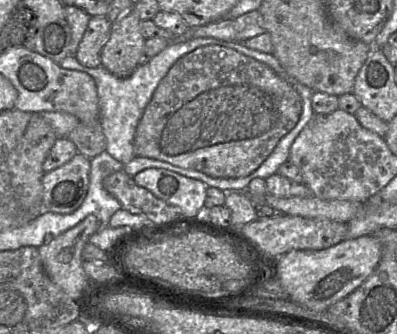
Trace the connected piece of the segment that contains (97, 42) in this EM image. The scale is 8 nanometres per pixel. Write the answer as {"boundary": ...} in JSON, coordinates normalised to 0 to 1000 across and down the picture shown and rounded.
{"boundary":[[[232,48],[204,117],[189,174],[224,204],[254,198],[254,153],[272,123],[282,69],[267,48]]]}

